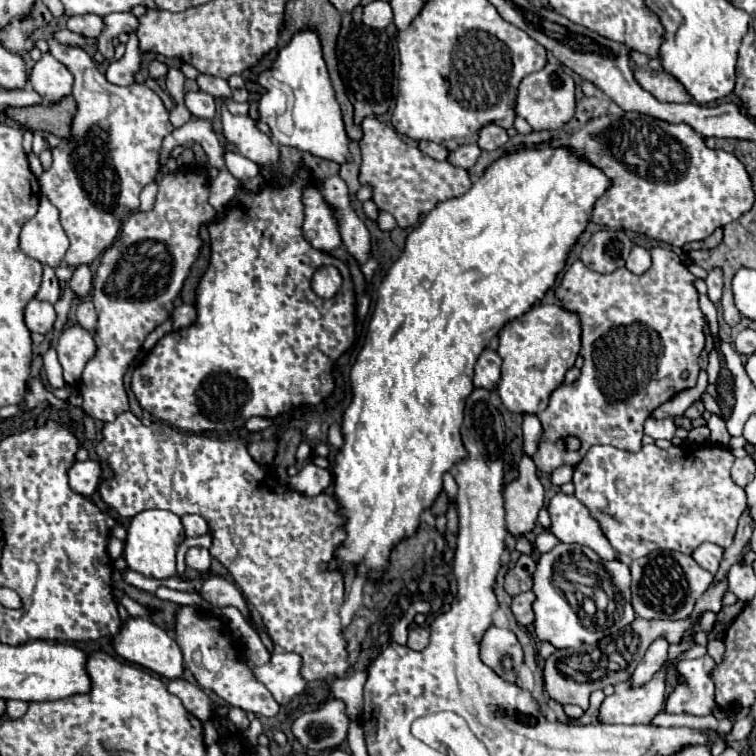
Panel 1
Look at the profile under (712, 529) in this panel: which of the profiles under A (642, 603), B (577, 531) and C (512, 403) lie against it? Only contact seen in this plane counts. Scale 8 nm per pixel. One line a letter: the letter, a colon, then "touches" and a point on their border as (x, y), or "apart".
A: touches (660, 549)
B: touches (609, 540)
C: apart

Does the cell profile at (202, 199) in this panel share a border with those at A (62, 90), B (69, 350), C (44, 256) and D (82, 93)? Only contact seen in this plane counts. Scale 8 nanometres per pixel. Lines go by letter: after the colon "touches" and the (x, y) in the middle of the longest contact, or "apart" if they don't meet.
A: apart
B: touches (88, 359)
C: apart
D: touches (118, 233)

